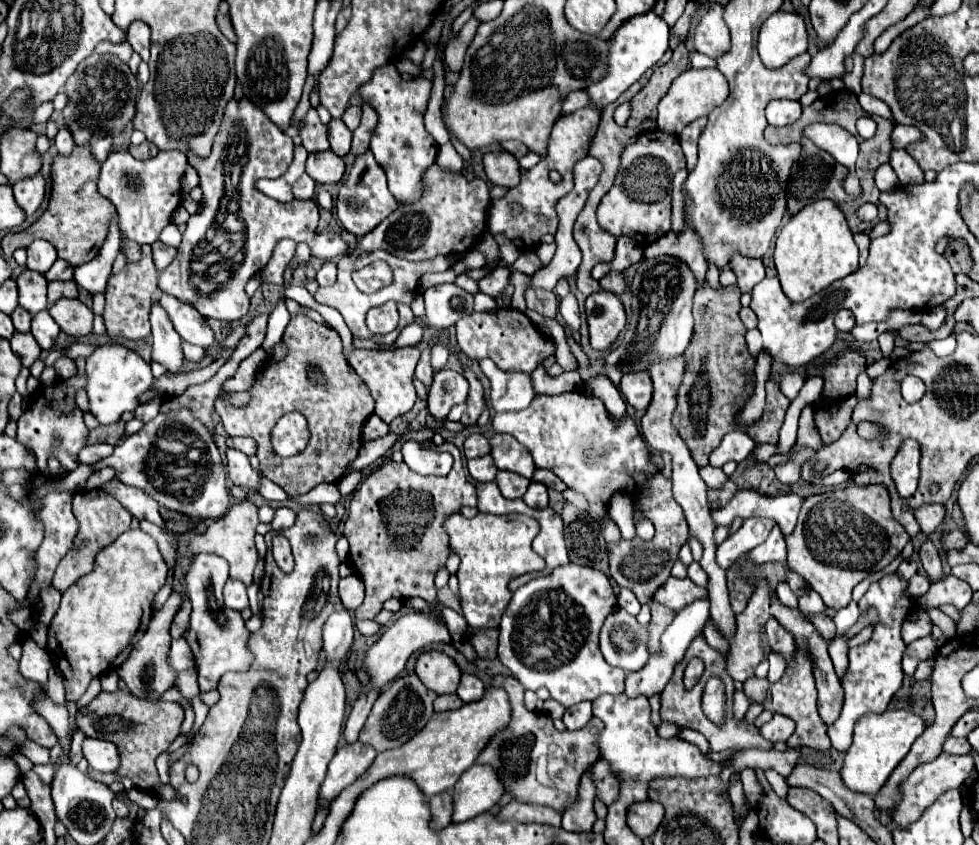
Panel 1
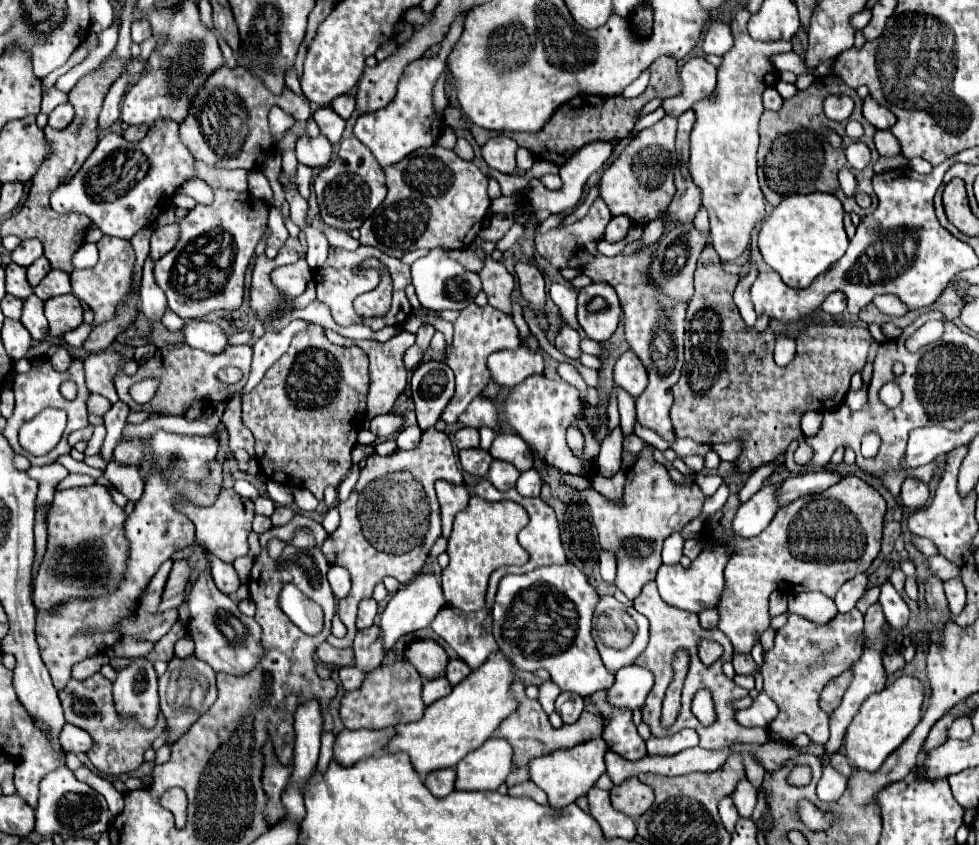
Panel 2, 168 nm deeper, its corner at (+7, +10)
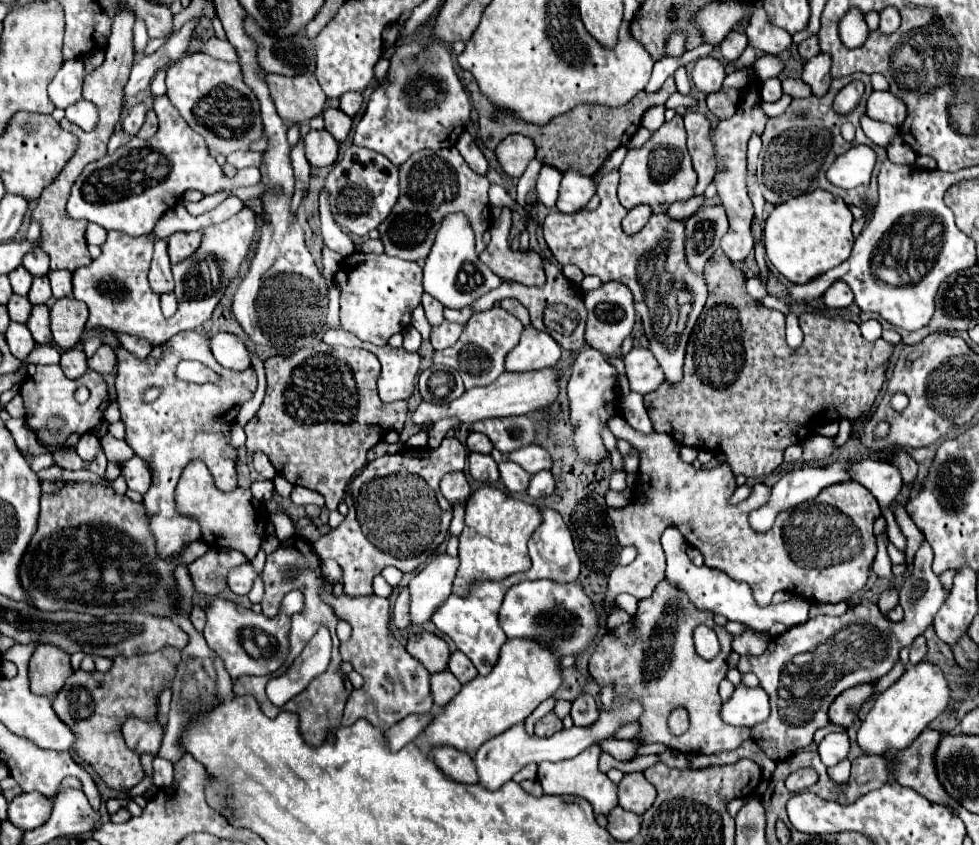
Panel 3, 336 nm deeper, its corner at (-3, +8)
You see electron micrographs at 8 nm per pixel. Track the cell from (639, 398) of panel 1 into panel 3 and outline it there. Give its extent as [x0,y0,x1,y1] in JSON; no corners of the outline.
[624,347,664,395]

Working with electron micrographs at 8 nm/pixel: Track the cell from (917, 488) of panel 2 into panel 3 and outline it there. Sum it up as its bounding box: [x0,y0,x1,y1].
[890,451,918,485]

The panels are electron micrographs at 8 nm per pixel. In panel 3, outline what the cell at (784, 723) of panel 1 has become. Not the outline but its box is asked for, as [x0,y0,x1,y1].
[722,683,770,727]

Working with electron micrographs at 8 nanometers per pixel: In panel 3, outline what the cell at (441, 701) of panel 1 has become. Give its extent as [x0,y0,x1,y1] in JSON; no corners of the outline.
[430,671,460,707]

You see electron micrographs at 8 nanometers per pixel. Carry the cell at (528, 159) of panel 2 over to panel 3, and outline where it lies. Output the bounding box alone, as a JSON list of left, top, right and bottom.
[516,159,542,205]

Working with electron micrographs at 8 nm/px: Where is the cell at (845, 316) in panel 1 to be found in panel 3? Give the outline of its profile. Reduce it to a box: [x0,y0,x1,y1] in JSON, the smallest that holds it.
[824,281,854,309]

